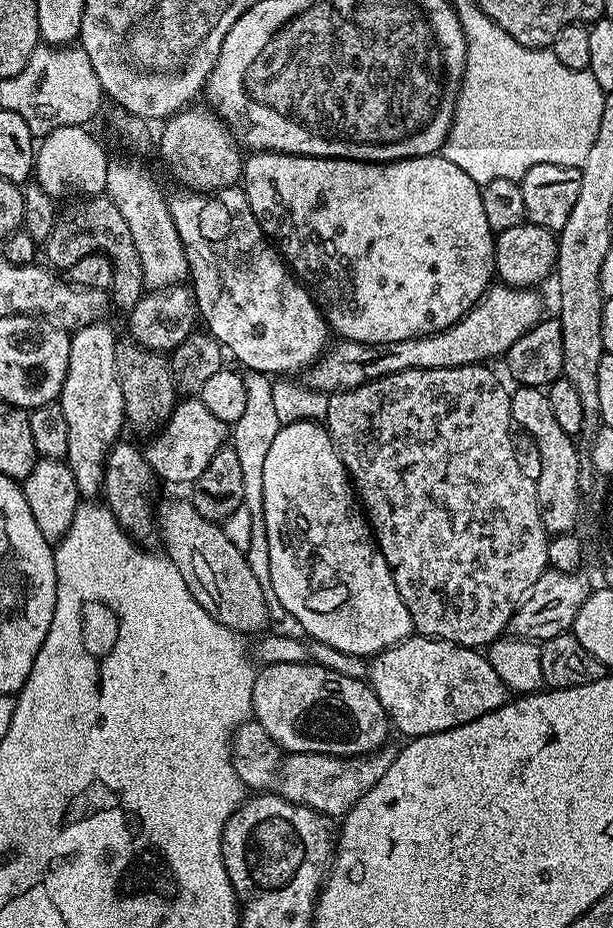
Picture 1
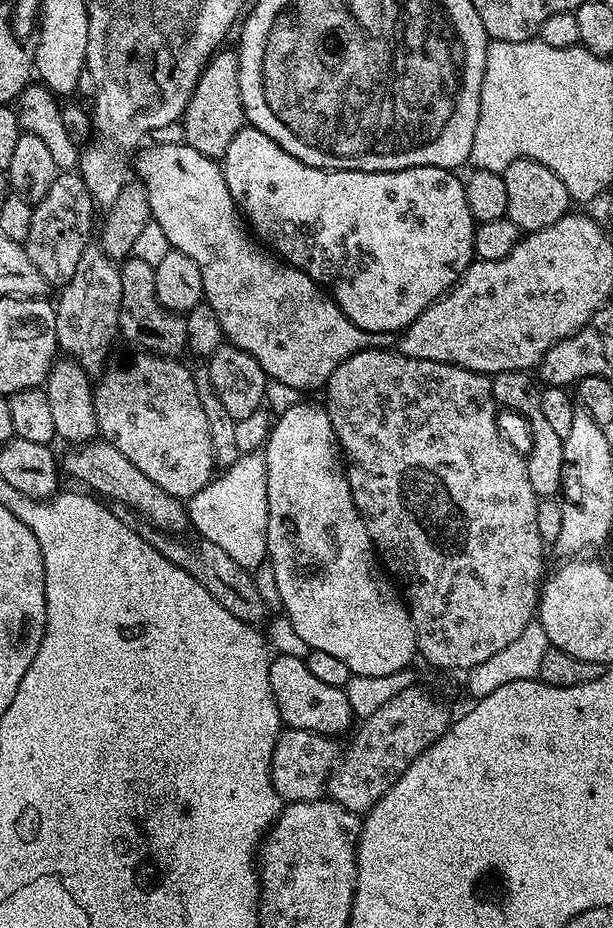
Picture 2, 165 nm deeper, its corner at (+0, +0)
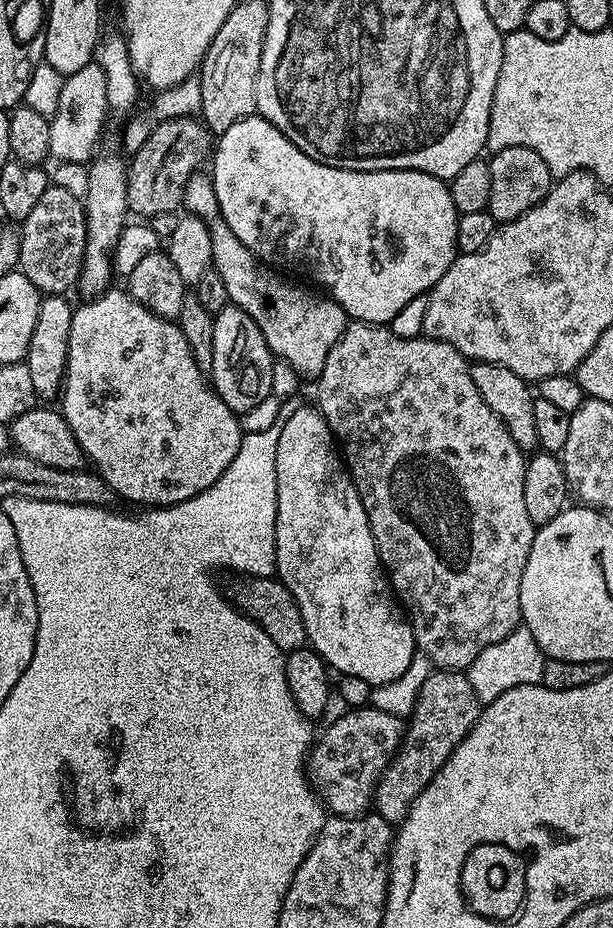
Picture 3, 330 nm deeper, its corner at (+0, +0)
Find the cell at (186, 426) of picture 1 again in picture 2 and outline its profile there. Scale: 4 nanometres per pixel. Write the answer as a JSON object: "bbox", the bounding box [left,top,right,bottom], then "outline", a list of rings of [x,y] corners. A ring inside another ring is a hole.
{"bbox":[92,350,214,502],"outline":[[[143,350],[132,355],[136,356],[121,364],[109,363],[95,381],[92,401],[96,431],[107,444],[122,450],[122,454],[126,454],[126,458],[130,458],[130,462],[134,462],[134,466],[138,466],[138,470],[142,470],[142,474],[154,482],[154,486],[162,486],[166,494],[186,502],[214,479],[210,426],[206,422],[206,410],[202,410],[202,402],[198,402],[193,369],[179,364],[179,359],[154,356]]]}

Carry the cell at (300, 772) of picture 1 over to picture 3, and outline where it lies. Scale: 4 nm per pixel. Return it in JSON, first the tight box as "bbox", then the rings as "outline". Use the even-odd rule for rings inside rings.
{"bbox":[375,670,482,821],"outline":[[[436,670],[424,683],[416,710],[406,732],[406,743],[393,755],[391,764],[377,785],[375,801],[385,820],[403,821],[412,803],[442,770],[454,750],[472,732],[482,705],[467,675],[460,670]]]}

